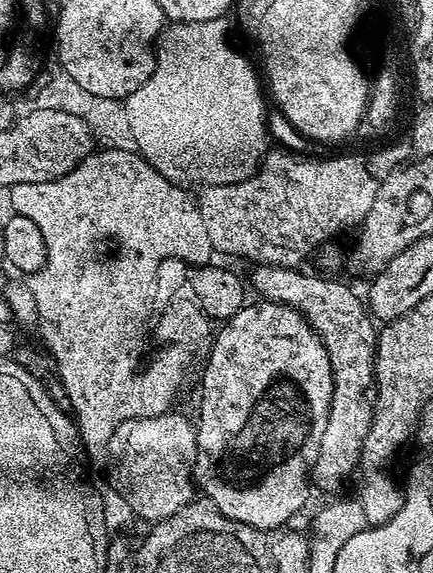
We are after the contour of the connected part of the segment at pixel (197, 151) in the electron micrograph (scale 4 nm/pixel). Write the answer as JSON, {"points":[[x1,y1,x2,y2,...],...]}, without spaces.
{"points":[[221,18,213,21,197,21,196,23,171,23,164,26,157,40,155,68,149,77,149,81,145,81,145,85,141,85,141,89,134,91,125,100,125,106,129,113,129,129,133,133,135,150,143,156,143,160,146,163,153,165,153,169,157,169,157,173,161,173,161,177,165,177,170,183,186,185,188,188,195,187,194,189,240,183,258,171,261,160,268,154,267,115,263,112,263,95,265,99,265,91,261,86,260,76,259,79,255,76,255,71,251,68,250,61,241,52,234,51,231,48,231,43,227,40,227,22,226,18]]}

